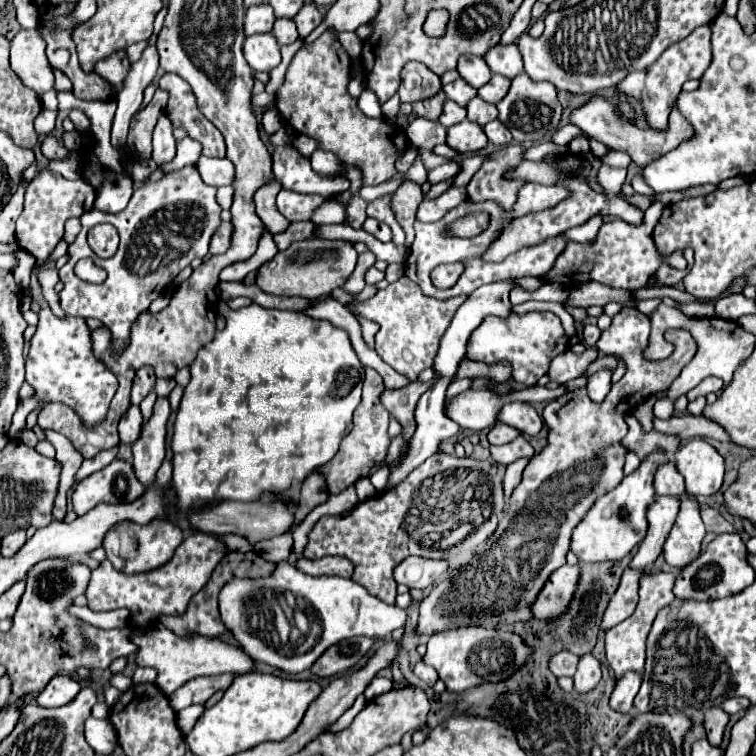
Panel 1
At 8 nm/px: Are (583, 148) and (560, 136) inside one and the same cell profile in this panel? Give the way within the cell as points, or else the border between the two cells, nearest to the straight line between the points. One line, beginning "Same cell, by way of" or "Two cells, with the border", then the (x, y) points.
Two cells, with the border (566, 150), (568, 143), (570, 143), (570, 141), (572, 141), (573, 138), (585, 136)

